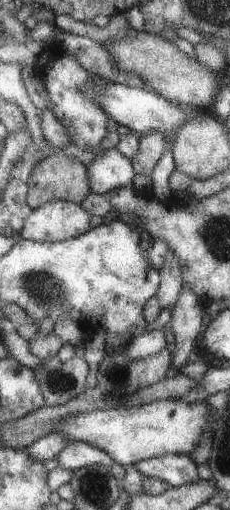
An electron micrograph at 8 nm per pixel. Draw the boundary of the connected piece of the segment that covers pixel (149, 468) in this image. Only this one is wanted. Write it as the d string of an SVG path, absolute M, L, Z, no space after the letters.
M185 455L152 456L132 464L132 467L137 468L143 476L162 480L170 487L193 484L198 479L196 464Z

